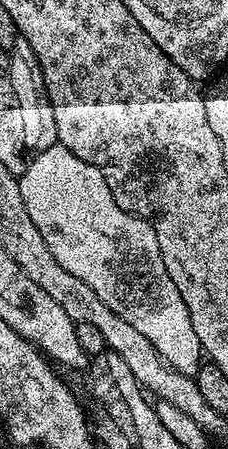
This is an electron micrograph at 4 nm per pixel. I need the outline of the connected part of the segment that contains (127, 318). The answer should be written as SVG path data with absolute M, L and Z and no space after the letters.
M60 144L49 145L30 161L25 171L18 177L18 186L24 207L36 223L36 231L44 235L44 243L48 243L48 251L56 255L56 263L64 267L64 271L72 271L76 279L84 279L96 295L124 323L132 323L144 339L156 347L156 351L176 371L193 375L198 366L203 364L204 350L200 339L196 339L196 331L192 331L192 319L188 319L188 307L184 307L184 299L180 299L180 291L176 291L176 283L166 273L164 259L160 251L160 243L154 228L142 217L134 217L112 199L112 191L108 191L108 183L92 163L84 163L68 147Z

